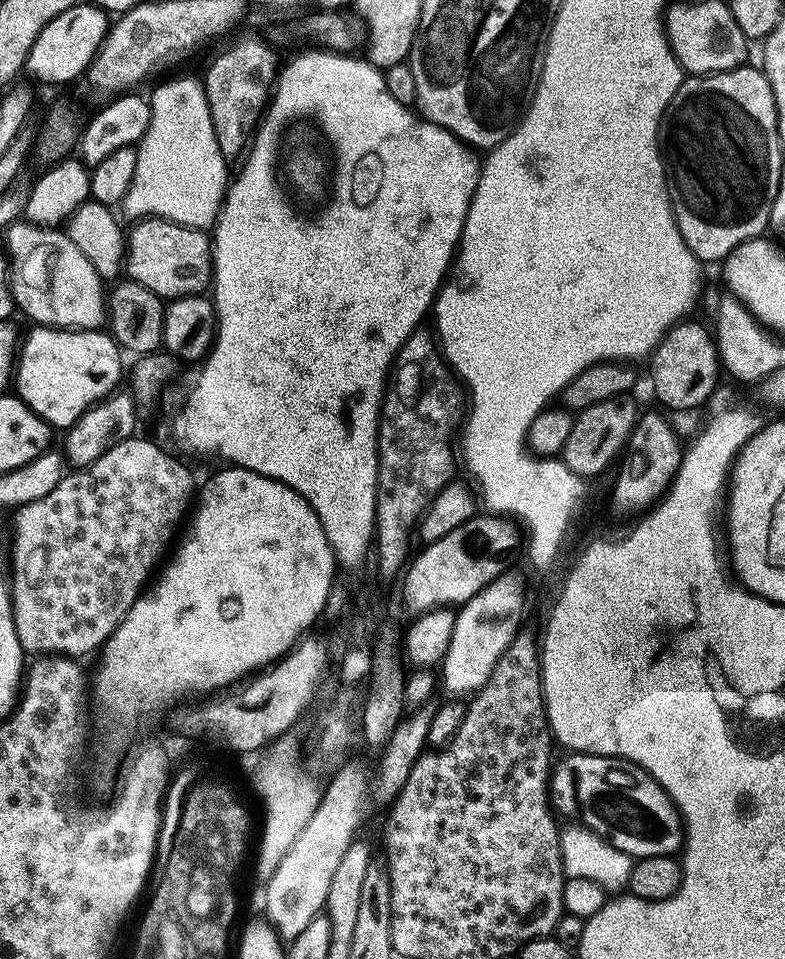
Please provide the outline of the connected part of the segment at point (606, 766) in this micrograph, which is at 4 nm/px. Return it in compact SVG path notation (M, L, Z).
M572 754L567 758L568 768L576 779L576 804L584 819L581 820L583 827L612 844L622 854L636 860L681 855L685 841L684 821L680 819L680 812L674 801L649 772L644 772L637 764L629 764L626 760L611 760L609 756Z

